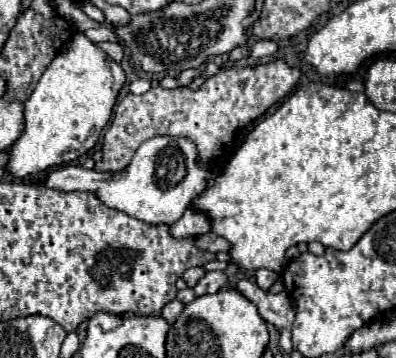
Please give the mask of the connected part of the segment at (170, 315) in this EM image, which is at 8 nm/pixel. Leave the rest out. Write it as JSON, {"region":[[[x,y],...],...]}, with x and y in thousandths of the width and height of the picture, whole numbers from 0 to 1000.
{"region":[[[439,835],[439,841],[429,841],[414,863],[409,863],[409,885],[434,908],[439,897],[444,897],[444,885],[455,880],[455,869],[465,863],[465,852],[455,852],[455,841],[449,835]]]}

